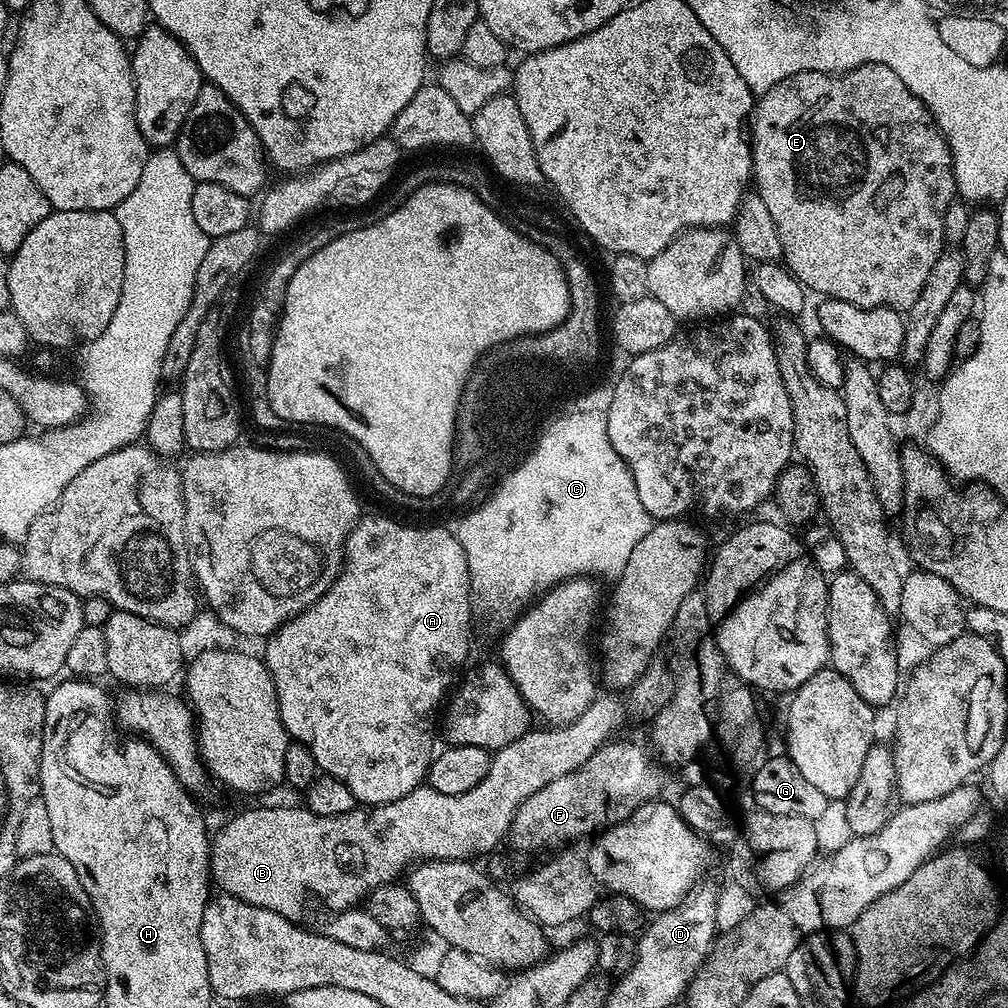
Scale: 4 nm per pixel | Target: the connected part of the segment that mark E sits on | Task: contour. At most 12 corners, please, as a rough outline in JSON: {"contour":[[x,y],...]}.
{"contour":[[890,66],[755,101],[805,289],[901,314],[945,251],[948,140]]}

